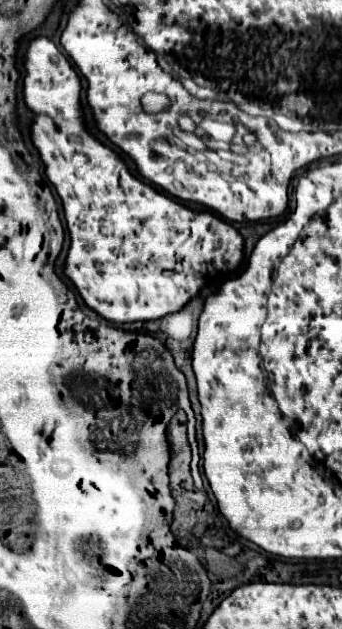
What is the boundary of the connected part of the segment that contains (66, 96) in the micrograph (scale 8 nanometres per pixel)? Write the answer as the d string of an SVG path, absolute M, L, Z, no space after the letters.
M47 37L33 39L25 57L25 71L25 105L35 111L31 139L41 153L47 179L55 185L63 201L71 237L65 275L93 311L113 323L159 319L183 309L183 305L199 293L205 285L205 279L201 277L203 271L225 271L225 263L231 263L231 271L237 269L243 259L243 237L235 227L215 213L191 209L131 175L125 161L87 129L81 109L79 75L55 43Z

